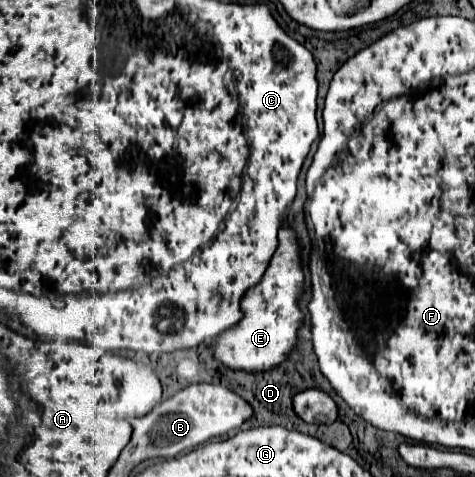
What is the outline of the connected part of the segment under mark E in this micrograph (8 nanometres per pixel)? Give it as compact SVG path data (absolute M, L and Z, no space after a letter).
M282 227L278 237L280 237L278 251L272 257L262 277L262 283L246 291L246 295L242 297L244 319L234 329L228 329L212 343L214 357L230 369L266 371L282 363L286 359L286 353L296 343L296 333L302 321L302 311L296 307L296 297L302 291L304 275L298 259L296 233L290 227Z

